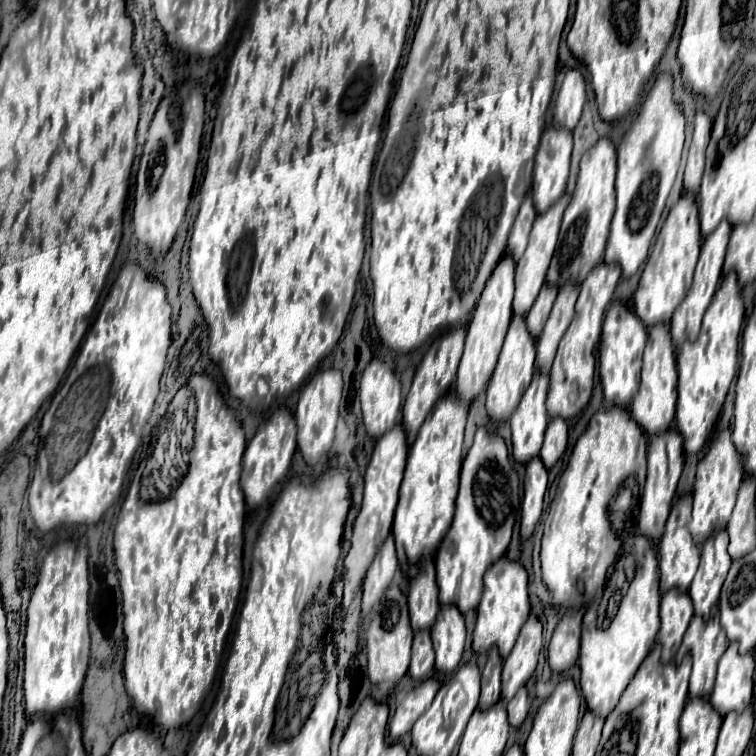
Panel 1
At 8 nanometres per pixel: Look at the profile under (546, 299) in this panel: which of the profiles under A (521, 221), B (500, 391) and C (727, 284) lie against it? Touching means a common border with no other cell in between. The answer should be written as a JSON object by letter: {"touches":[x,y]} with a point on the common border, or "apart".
{"A":"apart","B":{"touches":[528,330]},"C":"apart"}

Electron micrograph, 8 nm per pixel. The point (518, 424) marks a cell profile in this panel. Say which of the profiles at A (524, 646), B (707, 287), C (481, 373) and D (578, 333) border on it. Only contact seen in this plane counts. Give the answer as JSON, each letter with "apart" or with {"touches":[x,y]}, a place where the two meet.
{"A":"apart","B":"apart","C":"apart","D":{"touches":[546,397]}}

